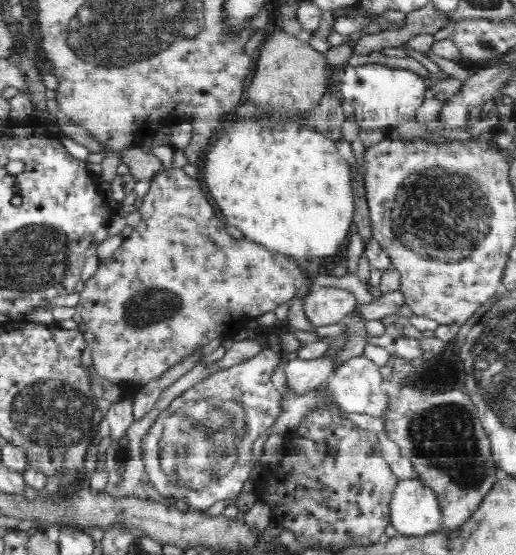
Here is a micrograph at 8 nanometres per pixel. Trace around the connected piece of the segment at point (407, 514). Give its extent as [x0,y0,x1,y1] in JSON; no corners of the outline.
[389,477,443,536]

